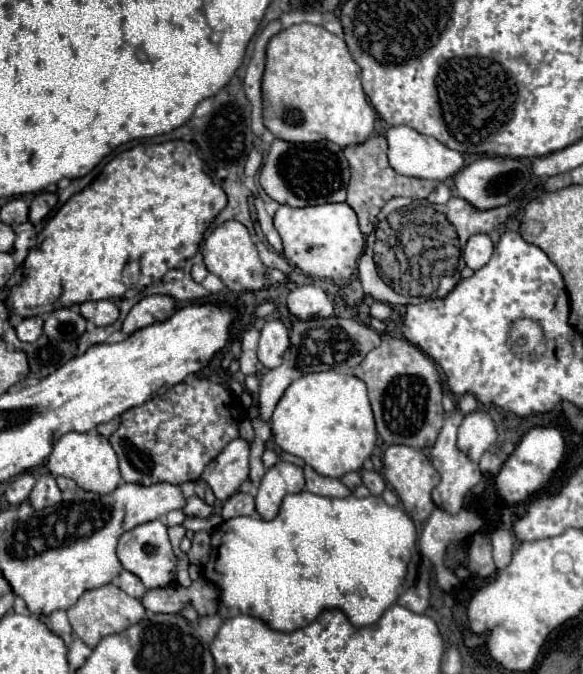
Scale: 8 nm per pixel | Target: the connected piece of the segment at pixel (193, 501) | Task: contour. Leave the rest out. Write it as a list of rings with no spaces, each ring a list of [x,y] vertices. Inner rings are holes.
[[[198,496],[188,498],[188,502],[182,510],[184,510],[186,516],[196,516],[196,518],[210,518],[212,512],[214,512],[214,508],[210,504],[206,504],[204,500],[200,500]]]

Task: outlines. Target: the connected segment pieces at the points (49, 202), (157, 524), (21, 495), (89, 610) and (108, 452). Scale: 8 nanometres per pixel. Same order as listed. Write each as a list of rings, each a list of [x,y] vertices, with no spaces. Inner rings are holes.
[[[40,192],[34,196],[32,204],[30,204],[30,222],[36,224],[40,220],[44,220],[48,216],[48,212],[56,206],[58,196],[50,194],[50,192]]]
[[[160,520],[140,524],[124,532],[118,540],[118,560],[128,572],[140,576],[146,588],[164,588],[176,580],[176,556],[168,540],[166,526]]]
[[[30,472],[20,474],[18,478],[14,478],[14,480],[8,484],[8,488],[6,488],[6,500],[8,500],[12,506],[22,504],[24,500],[28,500],[34,484],[36,484],[36,478],[34,478]]]
[[[106,584],[94,590],[88,590],[80,596],[80,600],[68,608],[68,618],[72,624],[74,634],[88,644],[88,648],[96,648],[96,644],[110,634],[118,634],[124,632],[126,628],[130,628],[132,624],[138,624],[144,618],[144,606],[140,600],[128,596],[124,590],[120,590],[114,584]]]
[[[90,430],[90,432],[84,432],[84,434],[68,432],[66,436],[62,436],[54,444],[52,454],[48,456],[48,470],[54,476],[72,478],[80,488],[84,488],[88,492],[94,492],[94,494],[114,492],[122,484],[116,452],[114,452],[112,444],[108,442],[108,438],[104,438],[96,430]]]

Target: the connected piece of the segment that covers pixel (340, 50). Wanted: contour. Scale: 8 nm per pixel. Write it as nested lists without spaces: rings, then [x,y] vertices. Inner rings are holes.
[[[322,14],[322,24],[310,24],[310,22],[302,22],[302,24],[294,24],[294,26],[288,26],[288,28],[284,28],[282,26],[282,30],[268,42],[268,46],[266,46],[266,70],[264,70],[264,76],[262,76],[262,120],[264,120],[264,126],[276,136],[276,138],[280,138],[280,140],[286,140],[286,142],[318,142],[318,140],[330,140],[330,142],[334,142],[334,144],[338,144],[338,146],[348,146],[348,144],[360,144],[360,142],[364,142],[372,132],[374,132],[374,120],[376,120],[376,112],[374,112],[374,108],[368,104],[368,100],[366,100],[366,94],[364,94],[364,90],[362,90],[362,84],[360,84],[360,66],[354,62],[354,58],[350,56],[350,52],[348,52],[348,46],[346,46],[346,42],[344,42],[344,31],[343,26],[340,22],[340,19],[335,16],[335,18],[329,19],[329,24],[323,23],[323,14]],[[288,124],[316,124],[316,128],[312,128],[312,132],[300,132],[300,128],[288,128]]]

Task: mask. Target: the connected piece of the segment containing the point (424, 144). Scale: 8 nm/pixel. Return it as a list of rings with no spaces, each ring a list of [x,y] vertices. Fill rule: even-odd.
[[[392,126],[386,130],[386,142],[388,142],[388,162],[390,166],[402,174],[422,180],[446,180],[454,176],[464,166],[464,158],[460,152],[446,148],[432,136],[424,136],[408,126]]]

